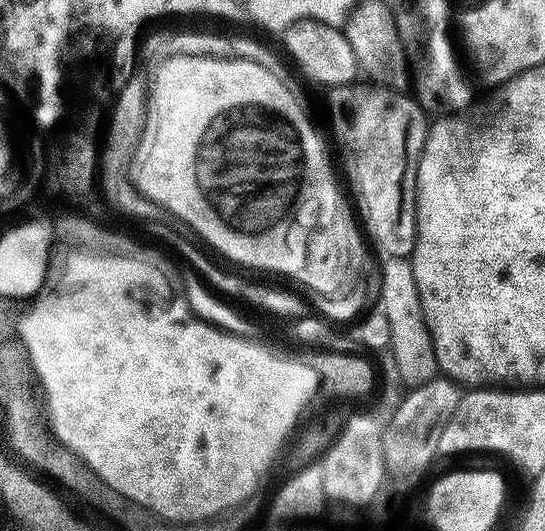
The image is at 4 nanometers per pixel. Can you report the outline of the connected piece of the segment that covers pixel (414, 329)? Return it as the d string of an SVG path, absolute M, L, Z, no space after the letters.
M388 258L383 263L378 308L385 312L390 324L390 351L398 362L398 371L405 385L425 384L427 380L437 379L438 369L432 339L424 321L420 291L414 282L414 270L404 258Z

